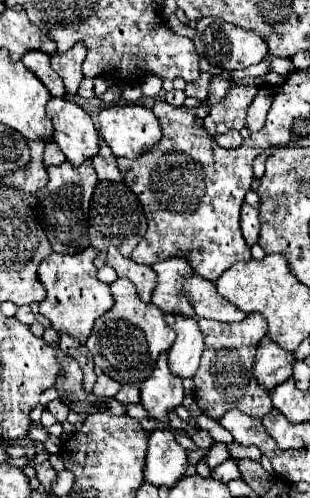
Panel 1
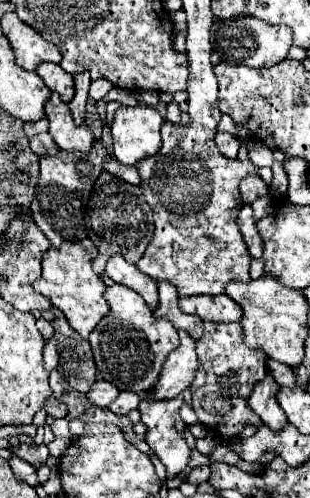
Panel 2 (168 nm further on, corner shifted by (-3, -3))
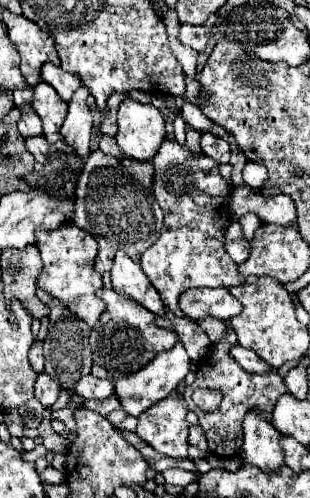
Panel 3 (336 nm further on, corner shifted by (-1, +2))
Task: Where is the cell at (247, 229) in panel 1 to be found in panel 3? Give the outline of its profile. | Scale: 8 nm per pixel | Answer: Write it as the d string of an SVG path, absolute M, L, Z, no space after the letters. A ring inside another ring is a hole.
M232 222L226 230L226 236L224 236L224 248L226 252L230 254L230 258L236 262L236 264L242 264L248 260L250 256L250 242L244 240L242 236L242 228L238 222Z

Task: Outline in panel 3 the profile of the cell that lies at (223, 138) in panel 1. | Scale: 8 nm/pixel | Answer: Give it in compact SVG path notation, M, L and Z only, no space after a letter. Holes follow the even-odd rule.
M210 132L202 134L202 152L212 158L214 162L228 162L230 160L230 146L224 138L218 138Z

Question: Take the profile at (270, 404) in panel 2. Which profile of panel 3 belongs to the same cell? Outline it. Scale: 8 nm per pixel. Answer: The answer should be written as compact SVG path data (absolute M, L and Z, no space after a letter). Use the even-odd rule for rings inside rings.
M250 412L244 420L244 446L240 458L246 464L270 474L284 466L280 438L282 436L268 420L262 420L262 416L254 416L254 412Z

